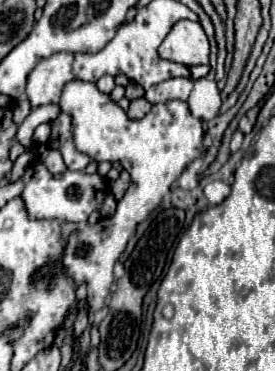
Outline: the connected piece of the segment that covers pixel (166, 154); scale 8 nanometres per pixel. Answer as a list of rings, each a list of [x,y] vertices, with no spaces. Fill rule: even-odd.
[[[73,79],[63,87],[59,107],[63,113],[71,115],[71,131],[77,151],[89,155],[93,161],[119,161],[121,167],[131,175],[131,185],[117,201],[117,211],[111,217],[99,219],[95,225],[87,223],[75,229],[67,237],[61,255],[63,275],[73,283],[73,287],[85,283],[87,303],[93,307],[93,311],[99,311],[105,305],[105,297],[115,281],[113,265],[125,251],[135,227],[161,203],[181,171],[193,159],[201,157],[203,121],[195,121],[195,117],[187,113],[185,101],[159,103],[153,105],[143,119],[129,119],[127,113],[115,101],[111,101],[107,93],[101,93],[95,83],[81,79]]]

